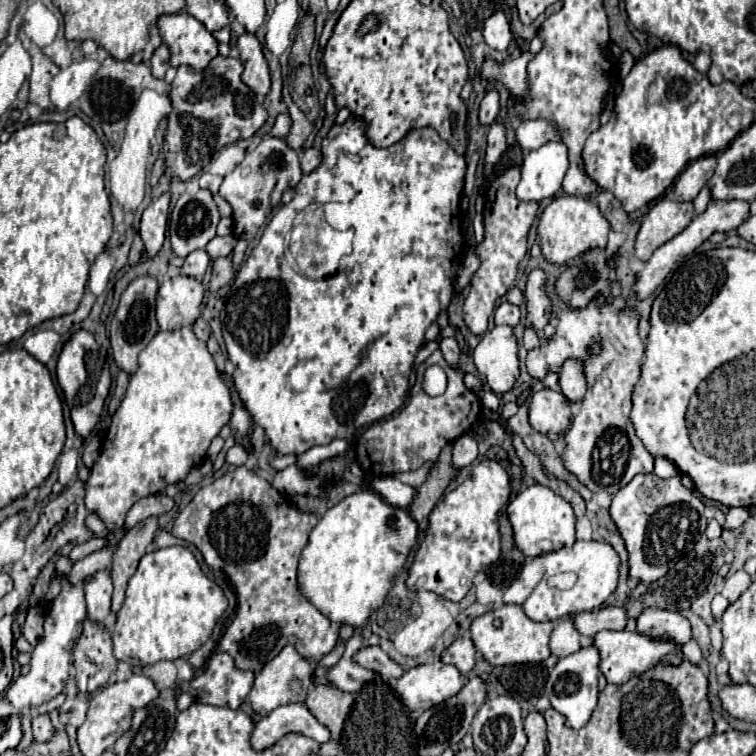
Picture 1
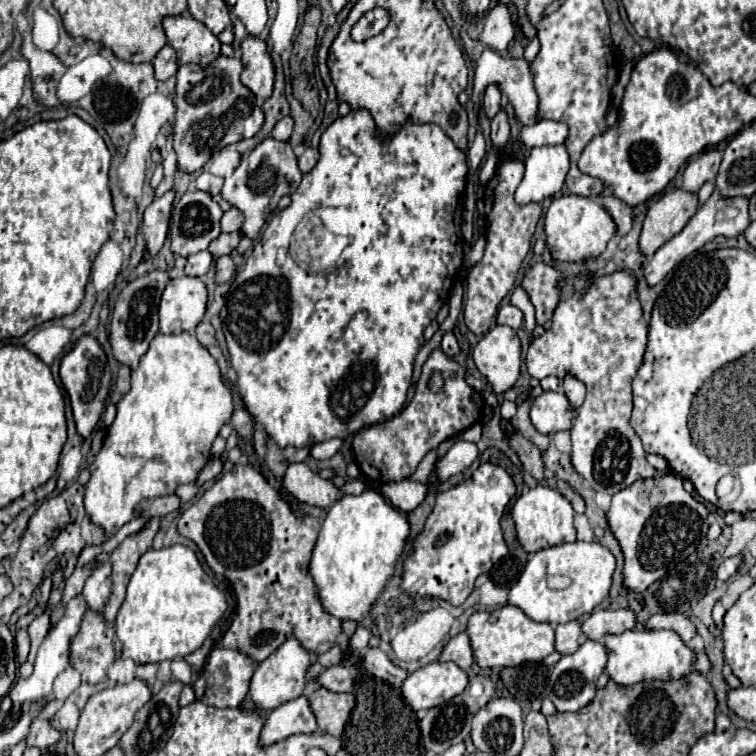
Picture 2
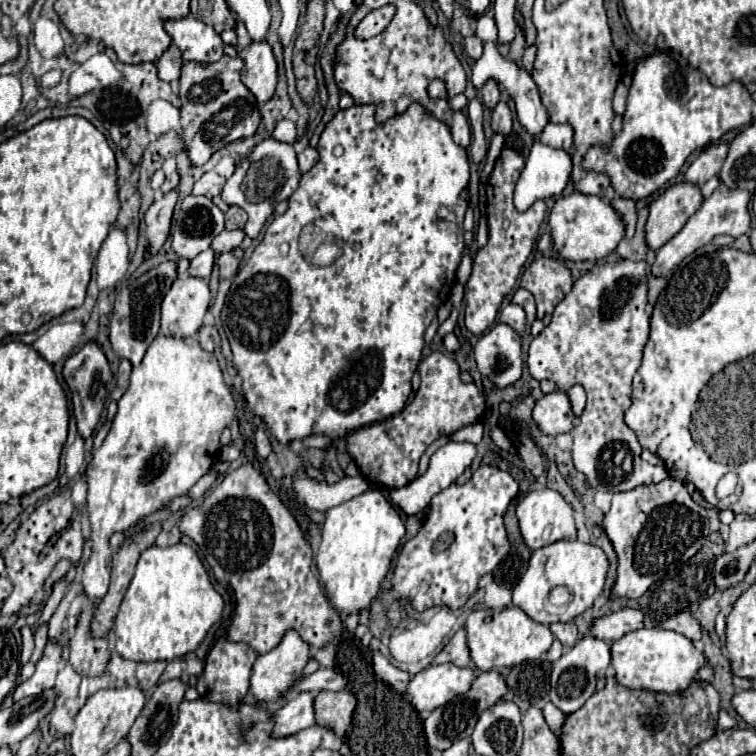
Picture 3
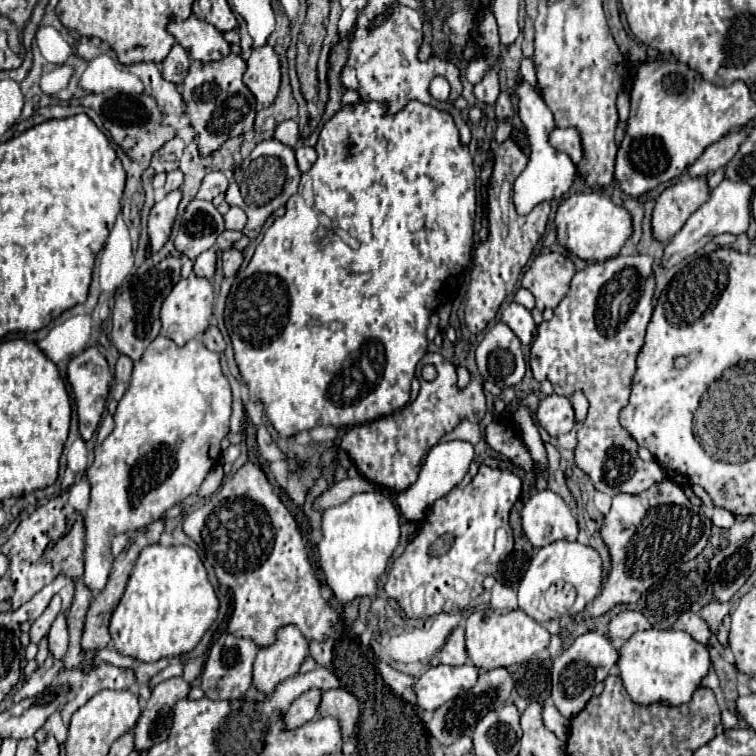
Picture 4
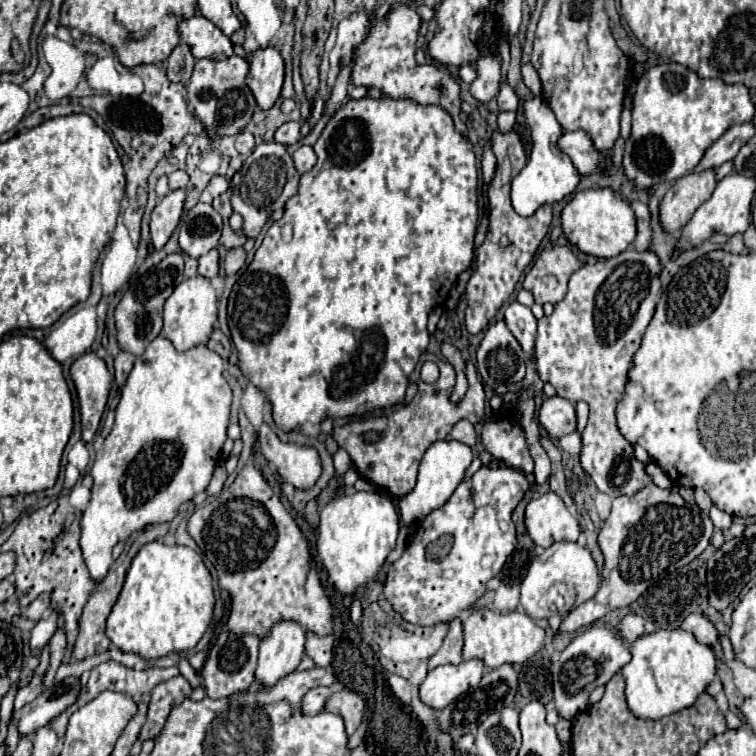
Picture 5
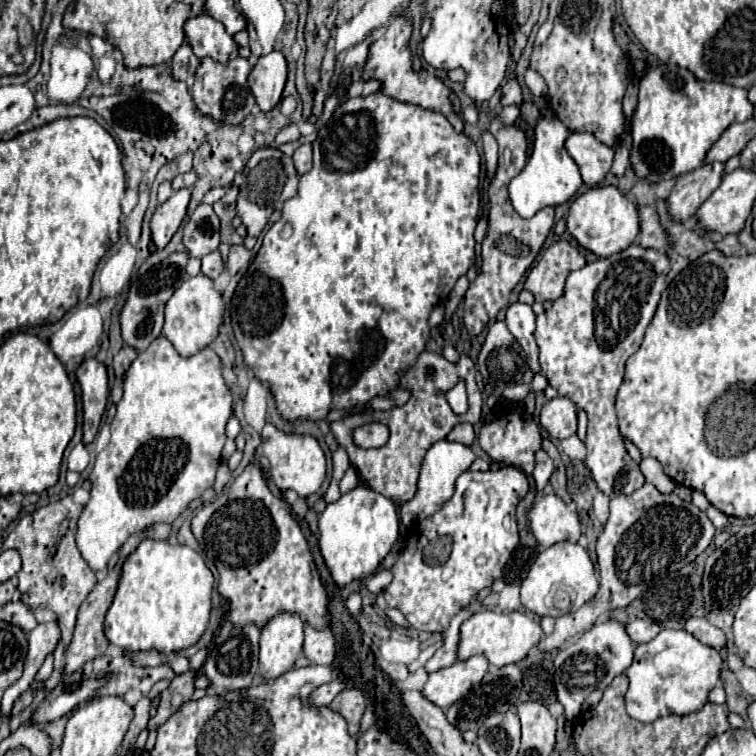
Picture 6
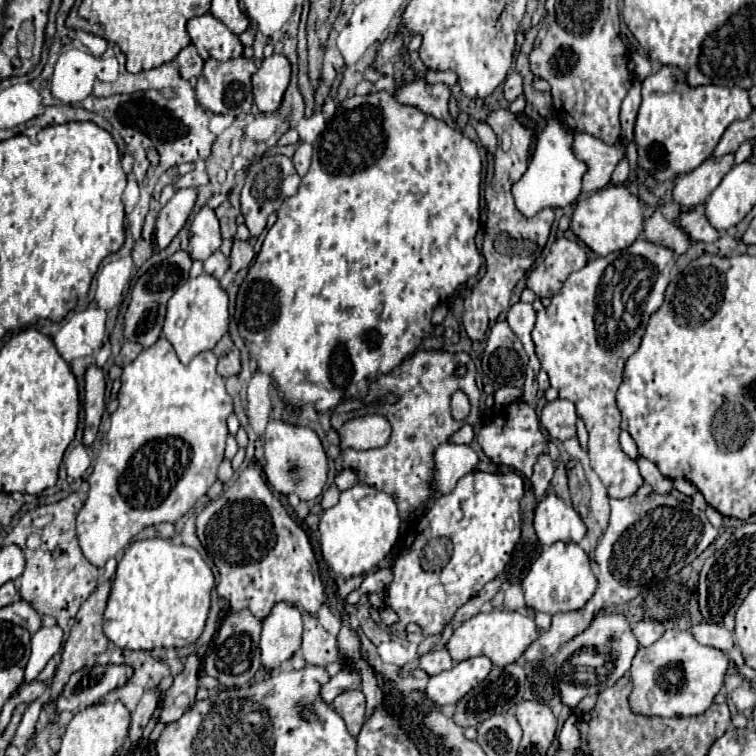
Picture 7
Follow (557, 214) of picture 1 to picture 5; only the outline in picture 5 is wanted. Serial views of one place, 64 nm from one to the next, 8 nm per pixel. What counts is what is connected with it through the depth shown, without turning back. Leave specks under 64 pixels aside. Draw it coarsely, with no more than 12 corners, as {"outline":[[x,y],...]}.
{"outline":[[610,188],[562,208],[562,234],[580,252],[618,256],[636,218]]}

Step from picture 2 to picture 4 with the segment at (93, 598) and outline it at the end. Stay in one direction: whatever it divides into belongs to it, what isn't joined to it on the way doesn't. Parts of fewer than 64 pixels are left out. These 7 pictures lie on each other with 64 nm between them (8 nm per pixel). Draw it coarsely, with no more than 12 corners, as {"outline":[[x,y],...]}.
{"outline":[[158,336],[86,470],[84,584],[110,540],[196,494],[232,390],[200,338]]}

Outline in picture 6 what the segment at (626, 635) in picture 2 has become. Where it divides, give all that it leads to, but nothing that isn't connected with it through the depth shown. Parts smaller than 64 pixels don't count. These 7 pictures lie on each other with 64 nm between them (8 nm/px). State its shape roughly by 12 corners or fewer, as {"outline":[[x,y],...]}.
{"outline":[[684,630],[638,644],[624,672],[640,722],[698,712],[722,656]]}

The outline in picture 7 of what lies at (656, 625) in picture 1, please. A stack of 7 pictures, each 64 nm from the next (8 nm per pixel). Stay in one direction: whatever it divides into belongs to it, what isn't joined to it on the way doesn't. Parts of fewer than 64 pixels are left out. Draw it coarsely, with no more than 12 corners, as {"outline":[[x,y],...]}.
{"outline":[[708,622],[694,624],[692,636],[704,644],[730,652],[732,632]]}

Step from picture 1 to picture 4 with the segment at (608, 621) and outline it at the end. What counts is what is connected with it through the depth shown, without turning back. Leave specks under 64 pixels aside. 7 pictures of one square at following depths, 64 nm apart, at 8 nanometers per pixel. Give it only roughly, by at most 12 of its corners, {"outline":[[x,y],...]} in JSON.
{"outline":[[626,610],[608,622],[606,636],[620,646],[638,630],[652,628],[642,612]]}

